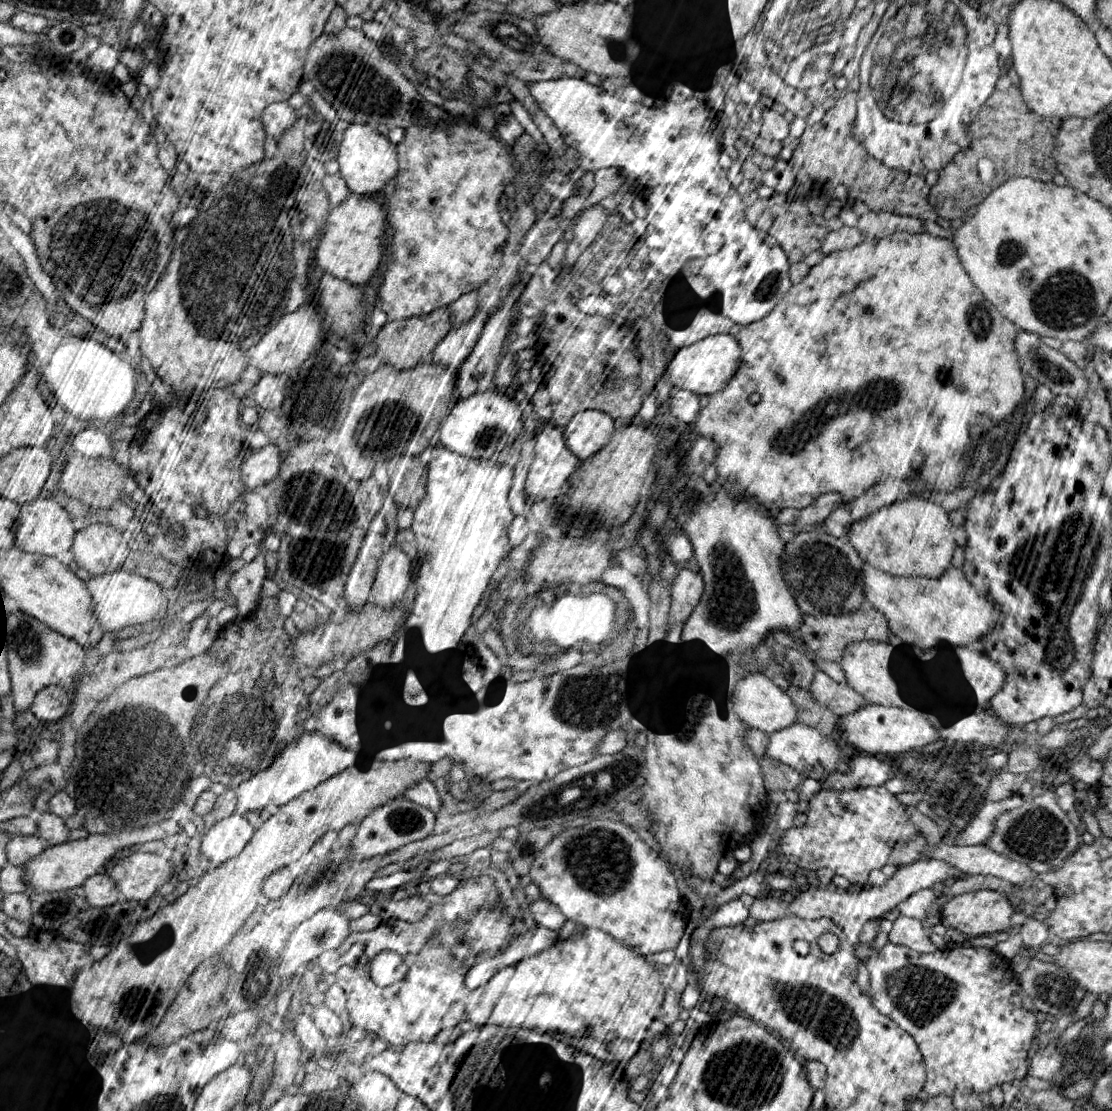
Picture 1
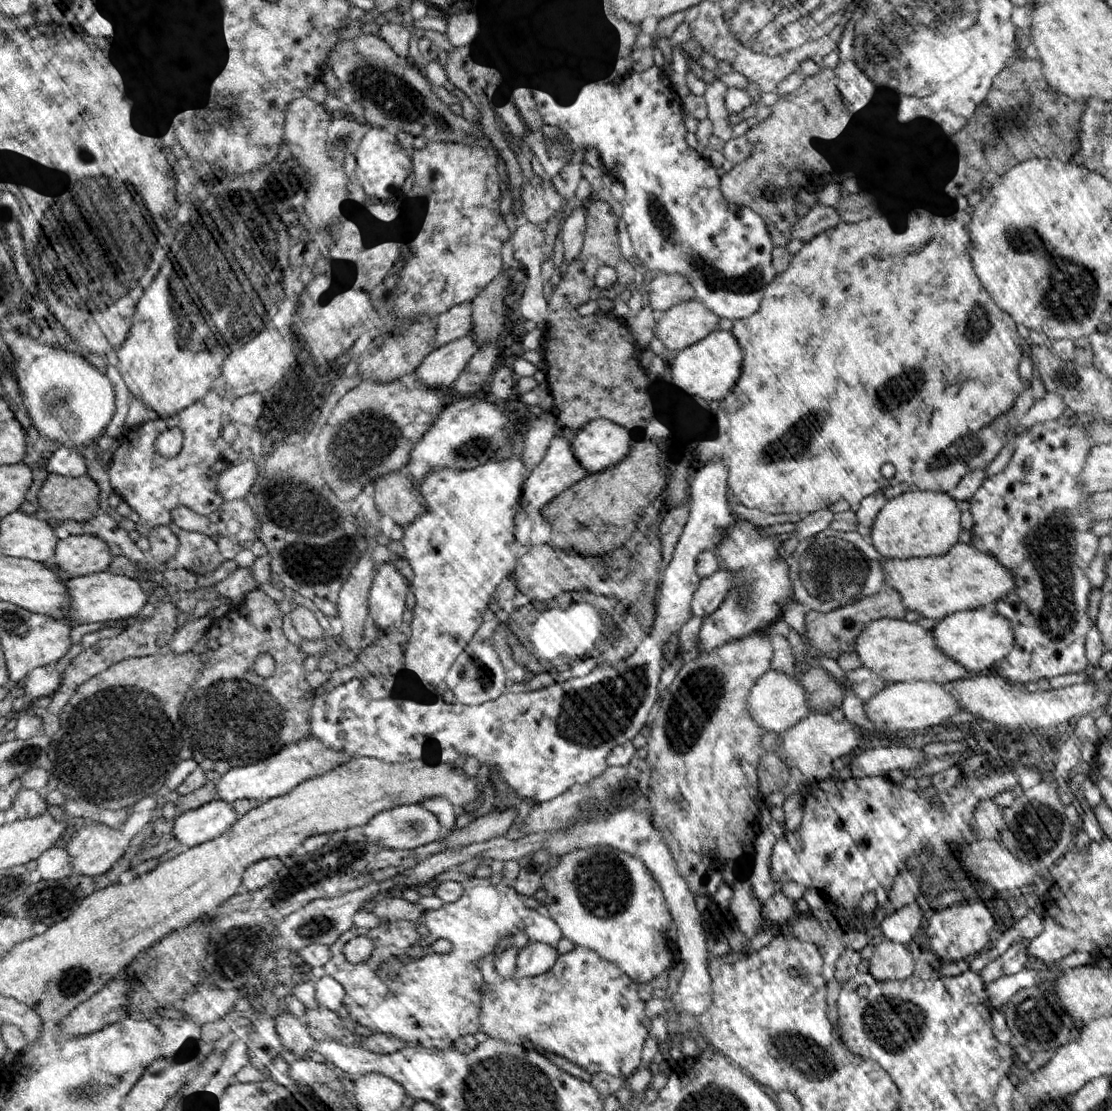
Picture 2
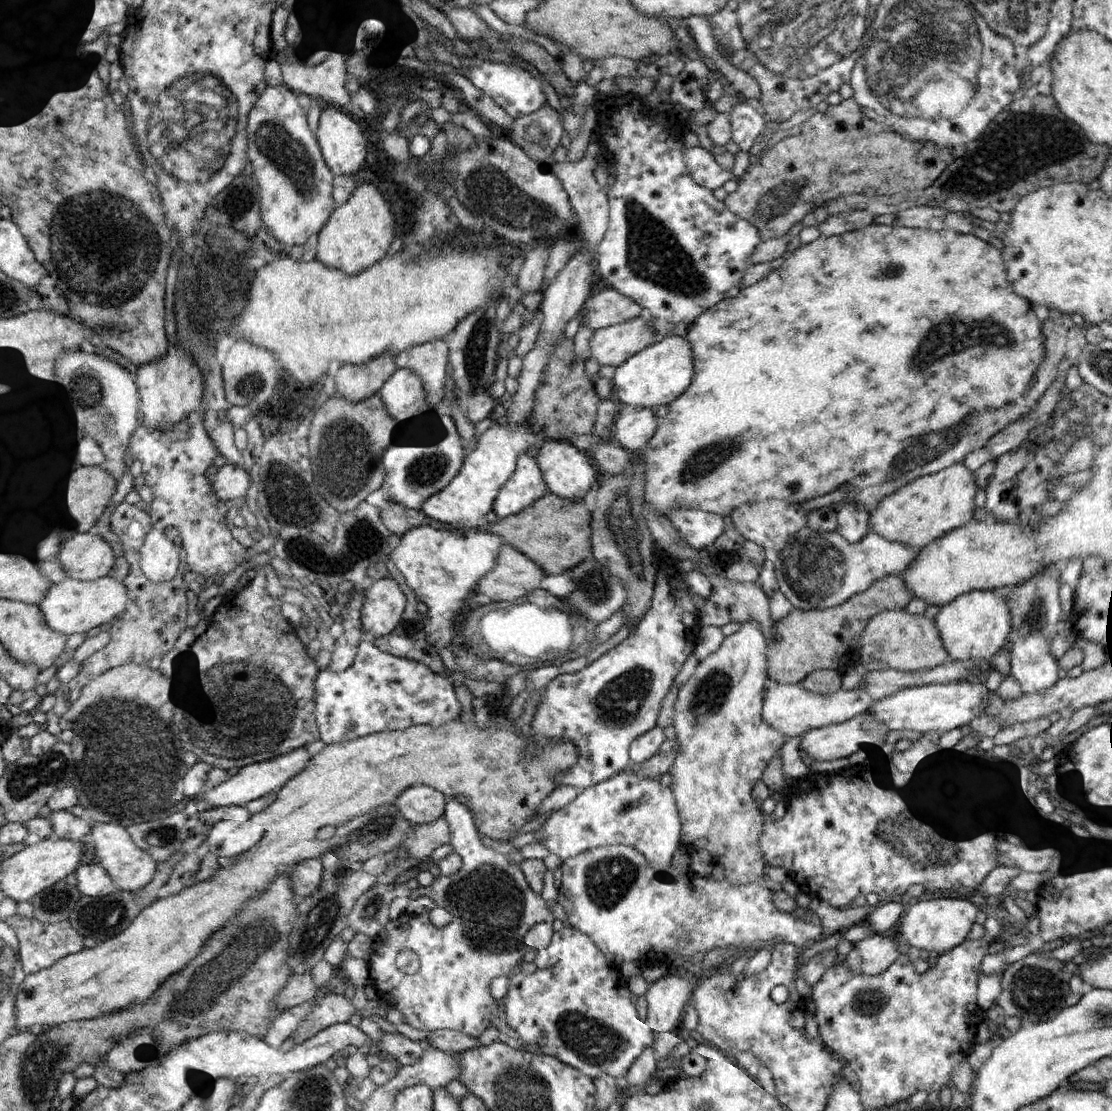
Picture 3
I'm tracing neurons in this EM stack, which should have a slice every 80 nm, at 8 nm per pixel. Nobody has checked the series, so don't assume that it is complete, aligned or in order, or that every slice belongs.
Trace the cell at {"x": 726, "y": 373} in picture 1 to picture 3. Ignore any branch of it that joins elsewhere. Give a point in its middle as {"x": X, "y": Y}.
{"x": 655, "y": 378}

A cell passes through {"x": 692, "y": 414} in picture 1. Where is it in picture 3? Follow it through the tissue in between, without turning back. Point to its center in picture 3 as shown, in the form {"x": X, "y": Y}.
{"x": 635, "y": 426}

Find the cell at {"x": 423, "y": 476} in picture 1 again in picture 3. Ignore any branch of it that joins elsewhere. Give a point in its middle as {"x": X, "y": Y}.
{"x": 400, "y": 520}

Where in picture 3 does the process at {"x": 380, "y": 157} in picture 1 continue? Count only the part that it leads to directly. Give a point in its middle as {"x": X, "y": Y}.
{"x": 345, "y": 147}

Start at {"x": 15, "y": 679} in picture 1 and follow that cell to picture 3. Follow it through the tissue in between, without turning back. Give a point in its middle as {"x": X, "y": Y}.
{"x": 19, "y": 626}

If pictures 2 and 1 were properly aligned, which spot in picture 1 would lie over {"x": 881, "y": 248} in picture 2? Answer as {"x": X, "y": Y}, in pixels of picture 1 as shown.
{"x": 882, "y": 261}

